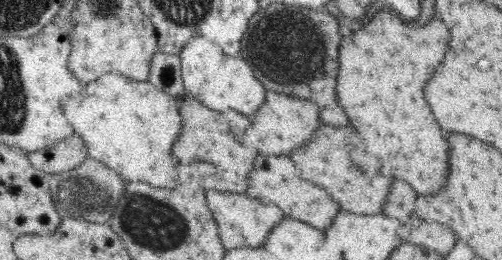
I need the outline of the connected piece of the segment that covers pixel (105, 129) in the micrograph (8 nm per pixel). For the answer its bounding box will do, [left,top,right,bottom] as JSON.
[61,72,183,187]

